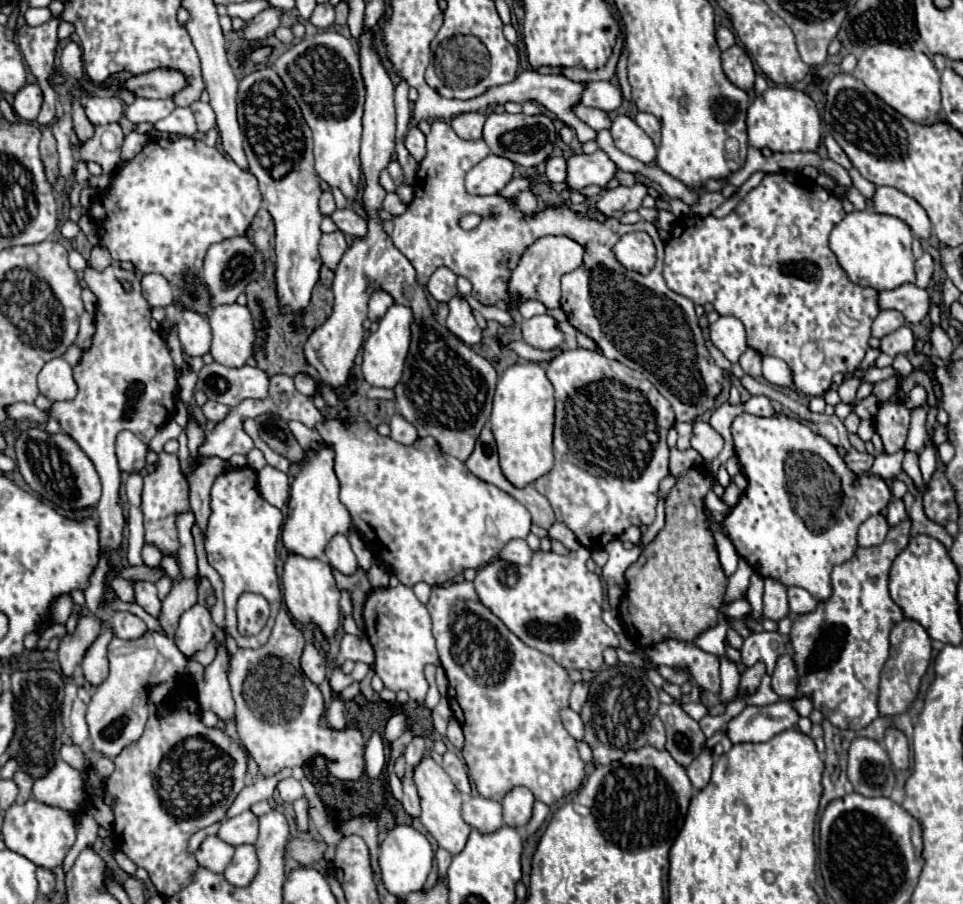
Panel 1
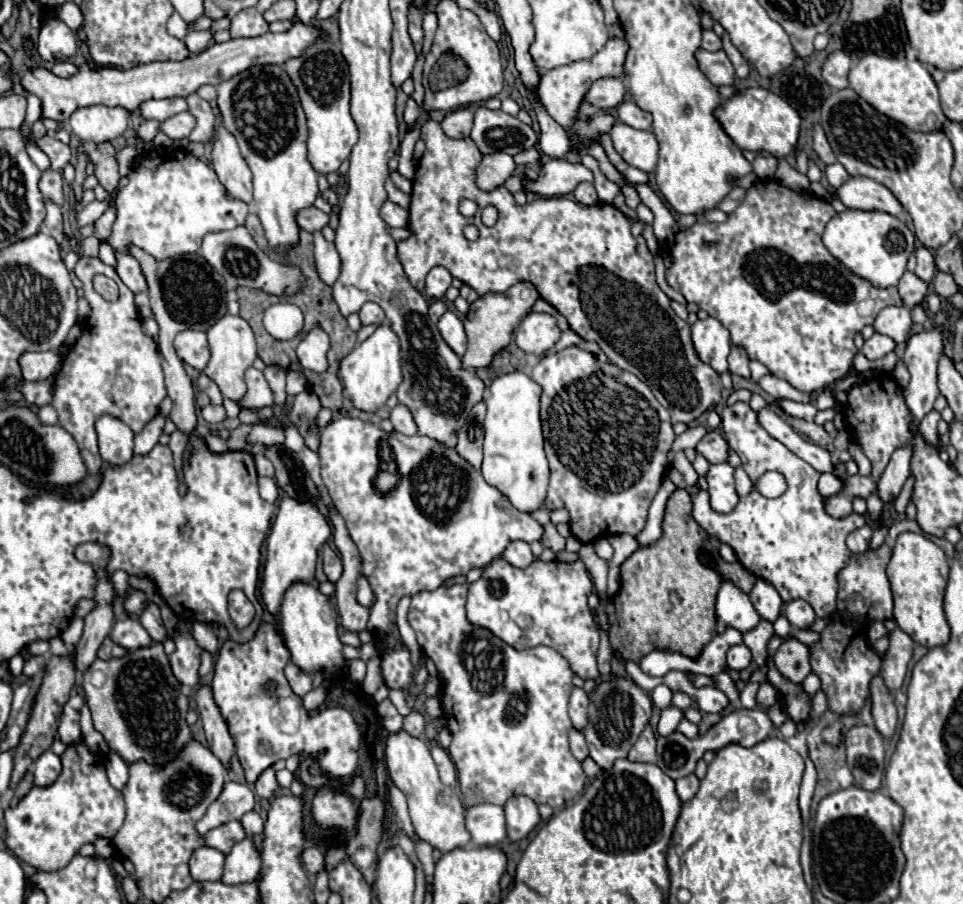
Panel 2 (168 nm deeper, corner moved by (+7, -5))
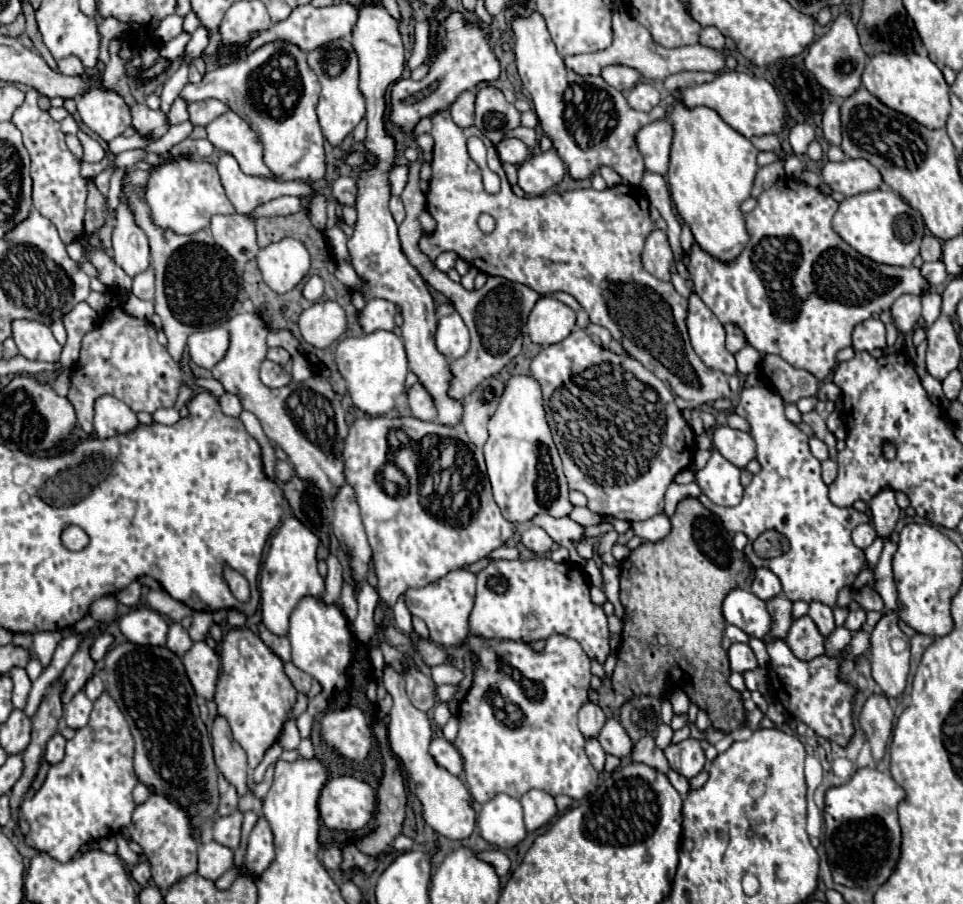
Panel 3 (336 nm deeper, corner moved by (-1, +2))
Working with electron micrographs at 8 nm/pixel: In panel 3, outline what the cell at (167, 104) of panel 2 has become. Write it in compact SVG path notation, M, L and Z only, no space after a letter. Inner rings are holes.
M272 41L270 45L262 45L262 49L248 53L236 63L208 71L200 83L188 83L180 93L180 97L184 97L186 101L202 101L210 97L226 101L230 109L258 133L260 141L264 143L264 163L270 167L278 181L318 181L326 173L324 135L316 115L318 95L318 77L314 77L314 71L306 61L306 51L298 49L298 45L290 45L288 41Z

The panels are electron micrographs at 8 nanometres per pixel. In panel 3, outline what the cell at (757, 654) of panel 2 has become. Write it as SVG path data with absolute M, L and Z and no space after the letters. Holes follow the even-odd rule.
M778 595L778 597L772 597L768 601L768 611L772 615L772 621L774 621L774 627L770 631L770 635L766 639L778 639L778 637L786 637L794 617L792 617L792 601L784 595Z

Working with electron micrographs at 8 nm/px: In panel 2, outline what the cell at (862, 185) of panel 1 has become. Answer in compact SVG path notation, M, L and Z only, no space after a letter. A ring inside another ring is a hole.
M836 162L836 164L832 164L832 166L826 168L826 178L828 178L828 182L830 182L832 188L840 188L844 182L850 180L850 174L844 170L842 164Z

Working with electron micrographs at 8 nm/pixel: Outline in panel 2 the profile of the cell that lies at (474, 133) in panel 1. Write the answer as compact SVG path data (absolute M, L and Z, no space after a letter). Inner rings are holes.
M462 108L462 110L456 110L456 112L448 114L442 120L442 130L448 138L468 138L470 128L472 128L472 120L474 120L472 110Z

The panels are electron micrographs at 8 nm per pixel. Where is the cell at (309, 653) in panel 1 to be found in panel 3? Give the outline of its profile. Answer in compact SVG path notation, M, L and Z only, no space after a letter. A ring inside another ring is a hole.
M284 663L284 673L288 675L288 679L292 681L292 685L296 687L298 693L308 693L310 691L310 683L312 683L312 677L308 673L302 673L294 663Z

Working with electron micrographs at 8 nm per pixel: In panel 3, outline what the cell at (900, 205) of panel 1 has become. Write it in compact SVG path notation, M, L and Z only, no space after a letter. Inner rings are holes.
M844 159L838 163L826 161L822 167L822 181L832 191L840 191L844 197L852 197L878 189L882 175L866 159Z

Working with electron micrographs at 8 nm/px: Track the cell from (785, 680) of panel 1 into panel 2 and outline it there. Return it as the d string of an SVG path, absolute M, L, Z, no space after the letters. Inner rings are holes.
M798 640L784 642L774 654L774 666L782 672L782 676L786 676L786 680L800 684L810 674L808 646Z

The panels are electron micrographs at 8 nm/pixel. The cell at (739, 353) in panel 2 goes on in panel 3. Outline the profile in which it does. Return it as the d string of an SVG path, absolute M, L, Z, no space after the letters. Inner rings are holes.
M726 323L724 331L726 331L726 349L730 353L736 353L736 351L740 351L746 345L746 337L744 337L742 329L738 329L738 325Z

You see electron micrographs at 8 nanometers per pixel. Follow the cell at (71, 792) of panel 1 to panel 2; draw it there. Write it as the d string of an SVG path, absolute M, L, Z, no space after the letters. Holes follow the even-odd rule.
M46 750L34 762L34 786L46 788L46 784L54 784L54 780L58 780L58 772L62 772L60 758L52 750Z

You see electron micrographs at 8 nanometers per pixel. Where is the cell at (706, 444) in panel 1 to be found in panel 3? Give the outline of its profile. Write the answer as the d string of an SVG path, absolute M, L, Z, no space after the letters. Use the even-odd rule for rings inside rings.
M728 425L716 427L712 431L714 449L718 449L730 463L744 469L756 457L756 445L750 433L732 429Z

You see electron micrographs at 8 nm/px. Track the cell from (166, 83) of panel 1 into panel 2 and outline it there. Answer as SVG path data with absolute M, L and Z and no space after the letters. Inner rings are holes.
M294 22L292 30L282 34L264 34L258 38L234 38L224 44L212 44L198 56L190 56L182 62L150 62L130 70L118 68L92 68L82 64L78 74L72 78L58 78L46 68L28 70L22 78L24 90L36 94L42 100L42 116L52 118L58 122L66 122L78 108L104 104L104 106L122 106L126 110L136 110L146 100L160 100L160 98L186 98L196 92L202 84L220 84L230 80L238 72L252 68L254 64L284 64L290 58L300 56L306 46L320 38L320 30Z

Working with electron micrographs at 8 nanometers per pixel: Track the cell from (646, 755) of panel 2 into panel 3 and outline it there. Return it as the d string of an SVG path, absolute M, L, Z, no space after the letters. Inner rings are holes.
M642 737L636 745L634 745L634 751L632 751L632 761L634 763L644 763L644 765L650 765L654 769L658 769L660 773L668 773L668 761L664 757L664 753L654 745L654 739L652 737Z

